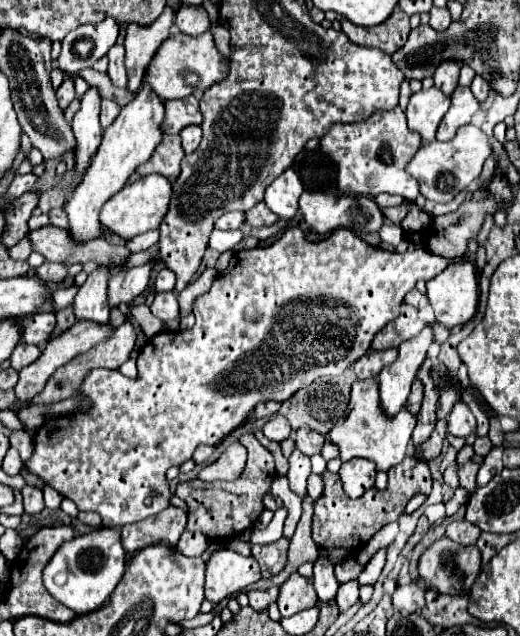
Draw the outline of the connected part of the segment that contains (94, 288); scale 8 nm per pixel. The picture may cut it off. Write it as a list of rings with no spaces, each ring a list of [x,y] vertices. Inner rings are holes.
[[[98,268],[80,286],[72,304],[76,320],[90,320],[98,324],[108,322],[110,308],[106,308],[106,284],[110,280],[110,274],[112,268]]]

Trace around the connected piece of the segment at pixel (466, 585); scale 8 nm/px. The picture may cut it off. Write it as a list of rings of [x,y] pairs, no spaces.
[[[440,538],[422,554],[418,570],[420,570],[422,580],[430,588],[438,590],[440,594],[450,594],[450,596],[458,596],[458,594],[464,594],[464,592],[470,594],[472,584],[476,582],[476,578],[480,574],[480,552],[478,552],[476,546],[462,548],[460,544],[454,544],[452,540]]]

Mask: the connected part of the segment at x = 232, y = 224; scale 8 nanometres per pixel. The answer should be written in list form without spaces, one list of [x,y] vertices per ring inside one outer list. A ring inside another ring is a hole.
[[[226,212],[226,214],[222,214],[216,222],[214,222],[214,228],[218,228],[218,230],[238,230],[238,228],[242,228],[242,224],[244,224],[244,212]]]

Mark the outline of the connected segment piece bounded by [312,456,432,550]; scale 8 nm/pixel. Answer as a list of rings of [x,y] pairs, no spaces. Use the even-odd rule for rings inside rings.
[[[406,456],[400,464],[388,470],[388,488],[384,492],[370,488],[358,500],[346,496],[338,474],[326,472],[322,474],[322,480],[324,480],[324,496],[316,500],[314,520],[312,520],[312,538],[320,548],[338,548],[338,546],[350,550],[362,548],[382,526],[398,520],[398,516],[404,512],[404,506],[412,496],[416,494],[428,496],[432,490],[428,464],[412,460],[412,456]]]

